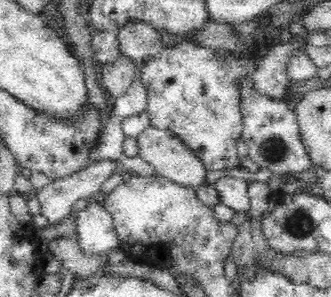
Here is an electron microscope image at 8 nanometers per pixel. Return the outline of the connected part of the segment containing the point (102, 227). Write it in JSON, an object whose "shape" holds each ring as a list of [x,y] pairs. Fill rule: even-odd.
{"shape":[[[88,203],[77,213],[77,240],[83,252],[102,254],[111,248],[119,247],[119,236],[114,226],[112,213],[103,206]]]}

